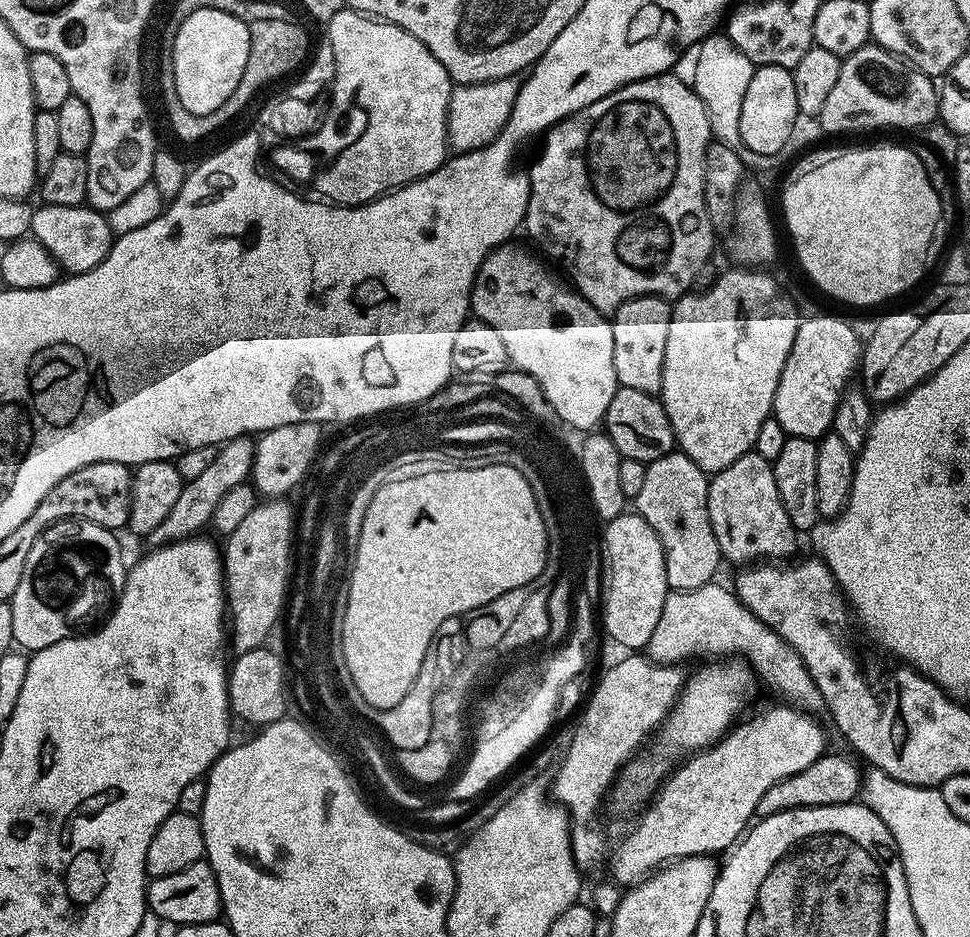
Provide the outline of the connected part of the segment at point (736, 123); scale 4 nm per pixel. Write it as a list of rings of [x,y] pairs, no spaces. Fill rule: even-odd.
[[[713,34],[704,37],[698,45],[700,53],[696,56],[696,69],[692,72],[690,83],[695,88],[698,98],[702,98],[702,102],[708,111],[708,117],[712,123],[712,135],[719,143],[739,149],[740,143],[740,119],[742,118],[742,98],[746,98],[746,90],[750,87],[750,78],[752,77],[754,66],[750,62],[750,58],[746,58],[746,54],[742,54],[742,50],[738,50],[738,46],[734,46],[734,42],[728,40],[727,35]]]

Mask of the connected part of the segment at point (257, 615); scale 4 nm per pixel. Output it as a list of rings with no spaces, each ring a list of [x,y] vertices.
[[[268,498],[257,503],[250,515],[226,538],[223,545],[224,594],[226,624],[230,629],[233,653],[249,652],[261,647],[276,623],[281,623],[289,595],[290,569],[294,564],[294,518],[284,498]]]

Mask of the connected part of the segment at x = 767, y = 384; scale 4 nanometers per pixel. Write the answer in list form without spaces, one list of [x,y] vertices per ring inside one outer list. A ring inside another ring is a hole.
[[[748,266],[733,267],[733,272],[724,272],[705,292],[700,292],[697,296],[685,294],[675,301],[672,310],[672,320],[668,323],[670,338],[666,338],[666,358],[664,359],[664,369],[662,370],[662,386],[658,393],[662,401],[666,414],[672,423],[672,429],[676,435],[676,443],[679,451],[689,456],[703,472],[715,474],[726,470],[738,458],[742,458],[747,452],[753,451],[756,447],[758,430],[762,430],[762,422],[766,422],[773,415],[772,403],[776,398],[776,391],[780,385],[782,372],[788,361],[788,356],[794,346],[794,338],[798,334],[801,313],[796,313],[796,304],[776,285],[776,280],[772,276],[767,276],[767,271],[753,270]]]

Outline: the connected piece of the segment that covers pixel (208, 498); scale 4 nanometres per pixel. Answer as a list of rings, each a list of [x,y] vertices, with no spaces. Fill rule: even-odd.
[[[240,436],[237,440],[230,440],[227,444],[219,445],[214,462],[210,462],[210,467],[199,478],[185,483],[182,494],[178,494],[178,502],[174,502],[170,514],[162,518],[162,522],[153,532],[148,533],[147,543],[150,542],[149,545],[152,546],[163,546],[203,533],[205,531],[203,528],[212,523],[212,515],[218,502],[222,502],[222,494],[226,494],[226,490],[234,486],[245,483],[251,477],[253,451],[253,441],[246,436]]]

